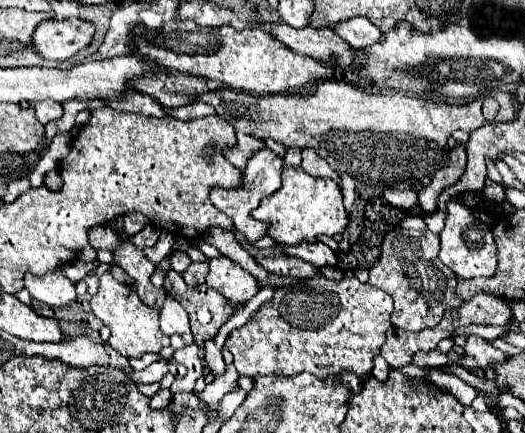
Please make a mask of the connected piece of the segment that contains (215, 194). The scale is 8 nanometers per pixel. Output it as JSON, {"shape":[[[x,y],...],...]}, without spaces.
{"shape":[[[264,148],[264,150],[256,152],[256,154],[248,160],[248,166],[246,166],[246,170],[244,170],[244,174],[242,174],[242,176],[244,176],[244,184],[242,184],[240,188],[236,188],[236,190],[214,188],[214,190],[210,192],[210,198],[212,198],[214,206],[216,206],[220,212],[224,212],[226,216],[230,216],[232,222],[234,222],[234,226],[236,226],[236,230],[238,230],[240,234],[244,234],[250,242],[256,242],[258,238],[262,238],[262,236],[266,234],[266,222],[254,220],[254,218],[250,216],[250,212],[260,204],[260,200],[262,200],[264,196],[270,196],[270,194],[274,194],[274,192],[280,188],[282,168],[284,168],[282,158],[278,158],[270,148]]]}

